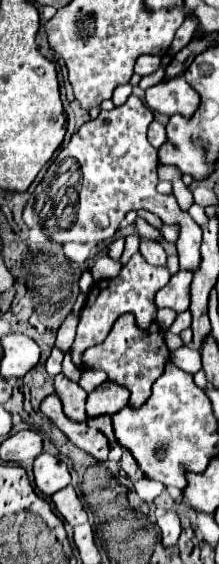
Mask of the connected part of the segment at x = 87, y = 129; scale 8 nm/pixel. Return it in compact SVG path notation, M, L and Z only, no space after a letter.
M130 96L122 106L110 112L102 110L98 118L82 124L70 144L58 152L42 182L32 192L22 214L24 224L28 228L40 226L42 232L58 244L100 244L114 236L130 210L148 210L160 216L164 224L180 226L180 238L176 242L179 267L194 273L202 260L202 228L188 212L178 208L174 196L156 192L158 152L146 136L152 120L152 110L148 110L140 98Z

